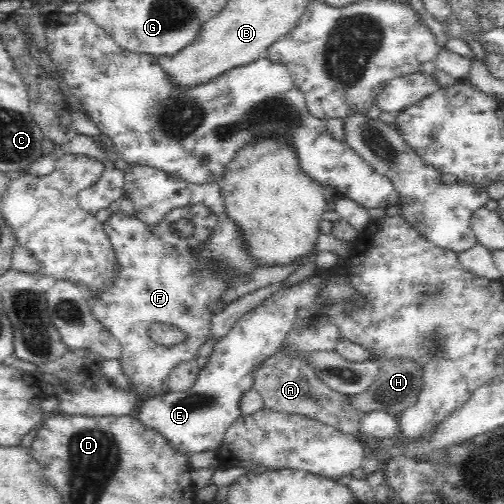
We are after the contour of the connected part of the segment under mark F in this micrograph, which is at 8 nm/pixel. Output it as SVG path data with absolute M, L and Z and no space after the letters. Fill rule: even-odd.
M203 204L175 208L158 226L147 226L122 211L113 213L104 223L112 247L116 249L120 272L118 280L110 284L106 292L88 301L95 318L120 344L119 362L124 377L130 380L130 389L140 402L170 393L170 376L180 364L196 359L196 352L208 342L212 316L226 306L220 296L228 288L227 280L221 274L213 276L209 270L201 270L199 264L203 260L193 260L197 246L210 236L216 223L216 213ZM180 220L192 223L190 236L182 237L172 229L172 224ZM154 324L176 328L184 337L182 342L174 346L157 344L150 337L150 328Z

